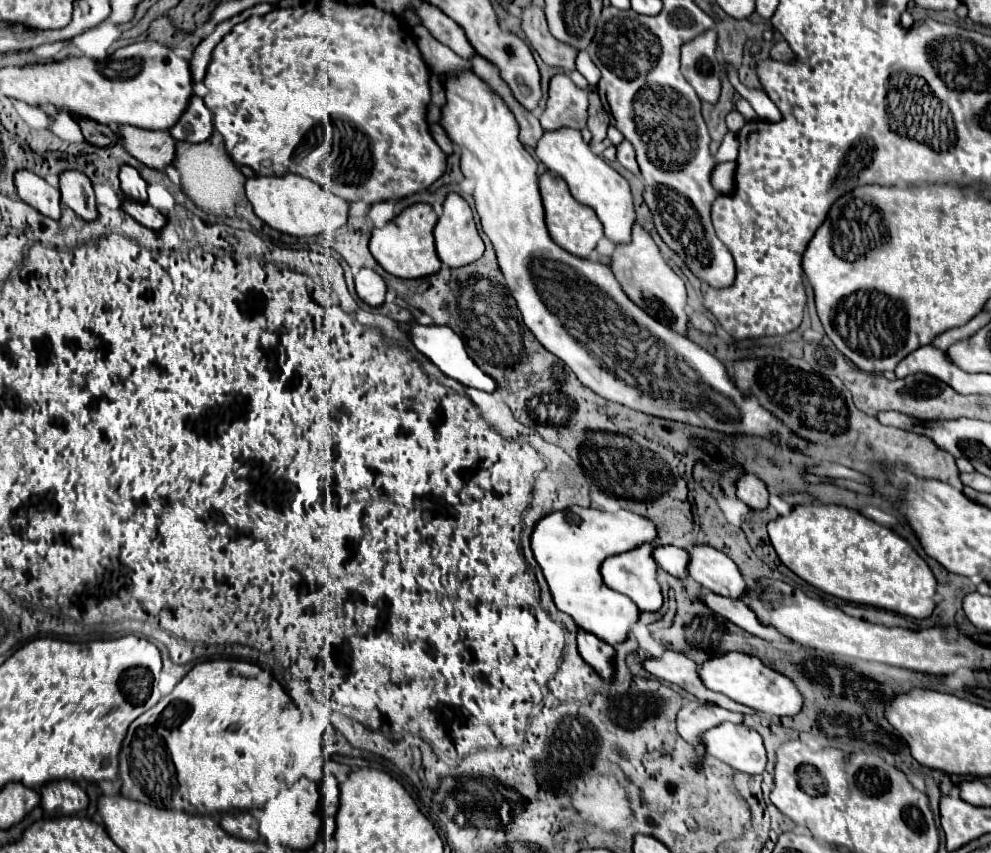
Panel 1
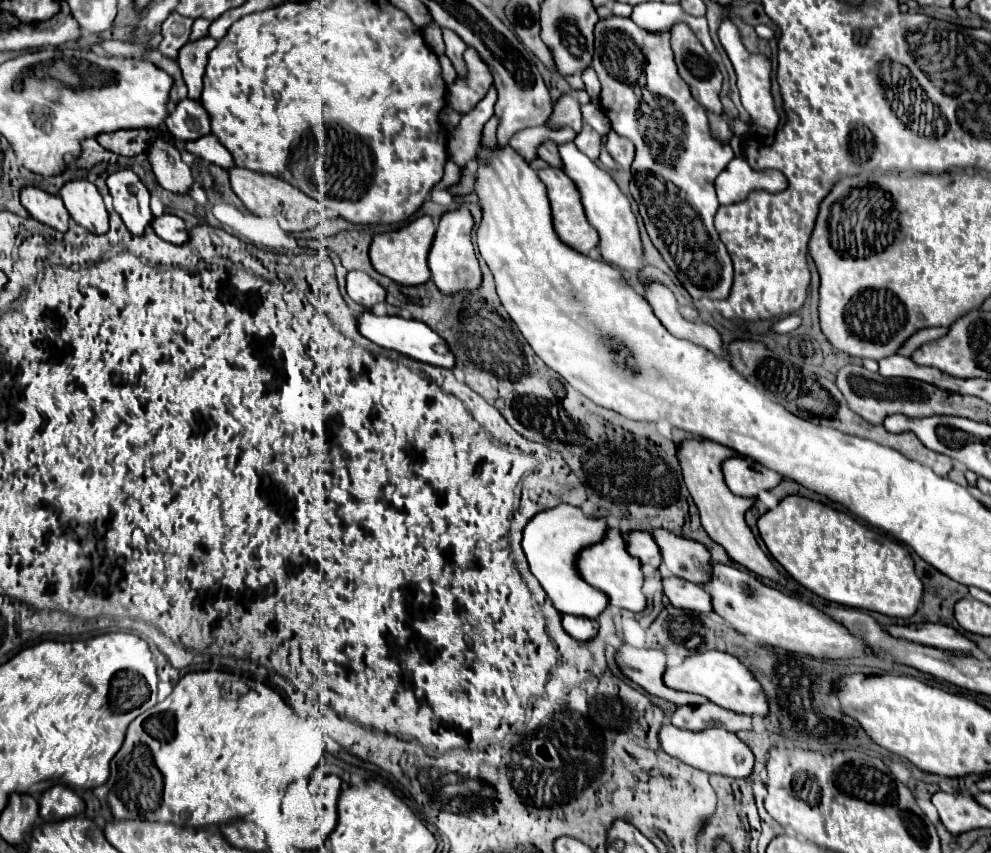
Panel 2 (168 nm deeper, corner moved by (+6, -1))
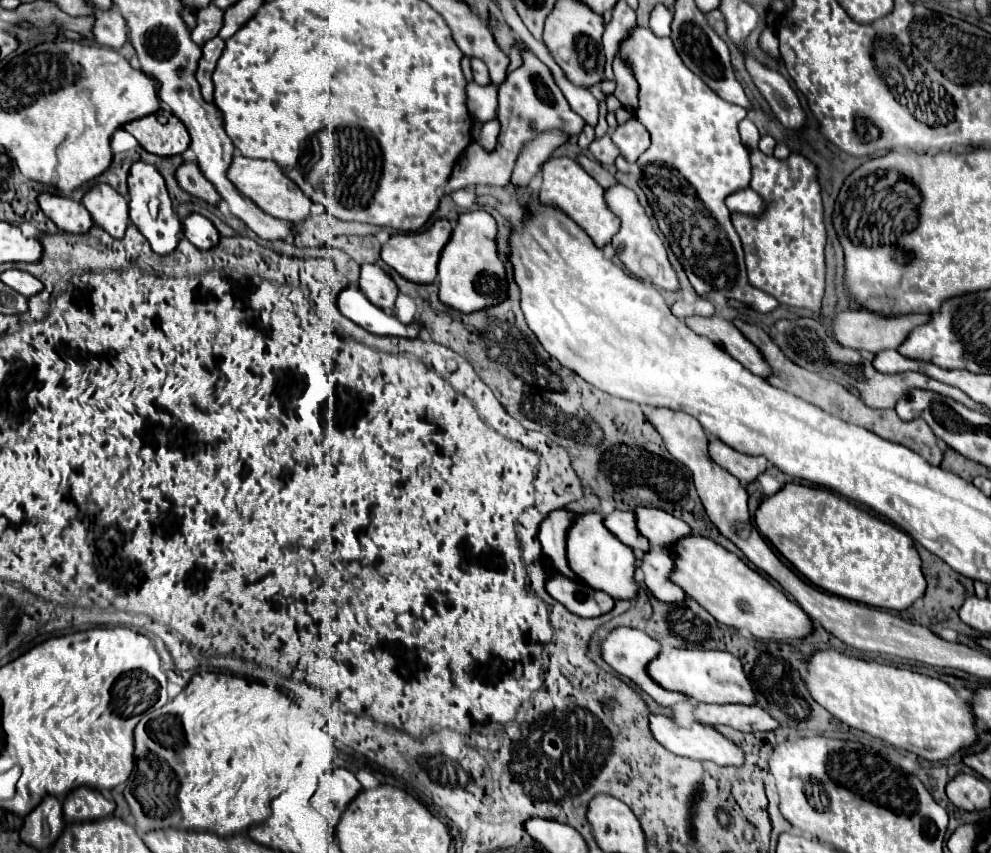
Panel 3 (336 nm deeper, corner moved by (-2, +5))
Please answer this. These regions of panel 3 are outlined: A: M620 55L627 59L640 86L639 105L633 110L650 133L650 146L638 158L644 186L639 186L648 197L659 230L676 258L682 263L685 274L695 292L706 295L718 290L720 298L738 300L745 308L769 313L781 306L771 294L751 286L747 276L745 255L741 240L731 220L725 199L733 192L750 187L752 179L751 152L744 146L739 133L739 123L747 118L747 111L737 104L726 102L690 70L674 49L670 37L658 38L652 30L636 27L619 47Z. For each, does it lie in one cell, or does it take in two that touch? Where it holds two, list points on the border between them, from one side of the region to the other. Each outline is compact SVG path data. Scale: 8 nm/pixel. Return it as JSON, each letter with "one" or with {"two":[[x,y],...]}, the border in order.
{"A":"one"}

